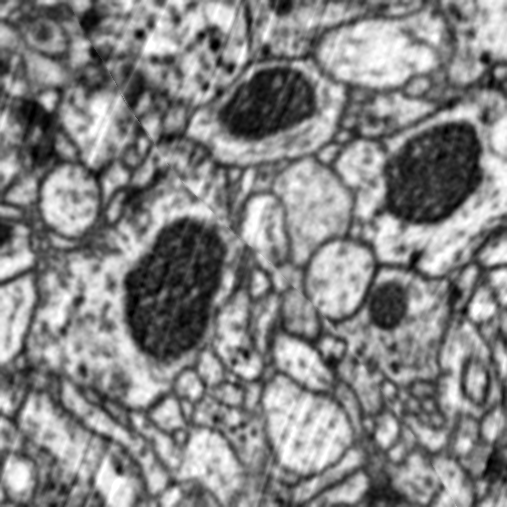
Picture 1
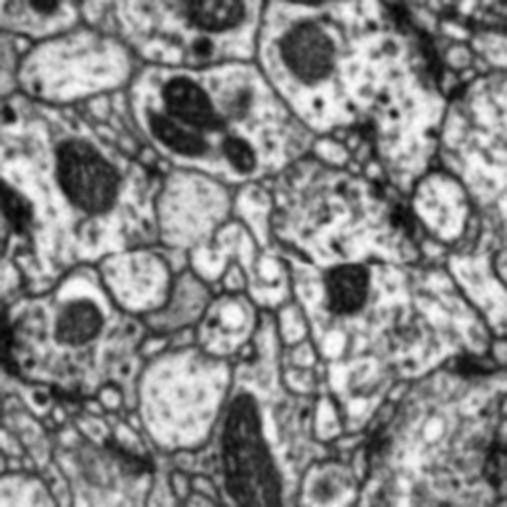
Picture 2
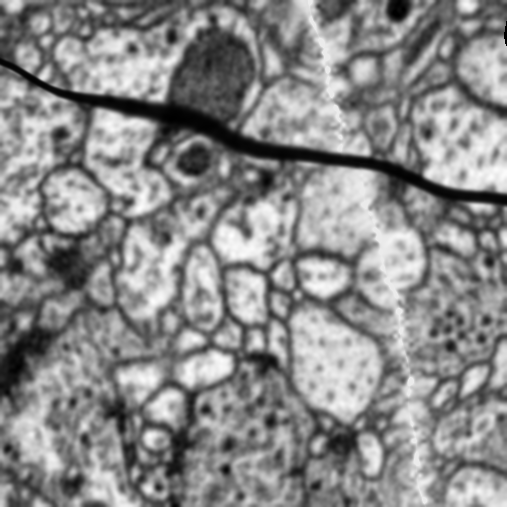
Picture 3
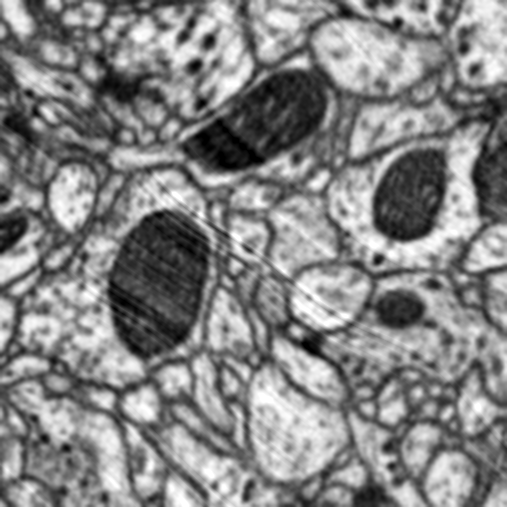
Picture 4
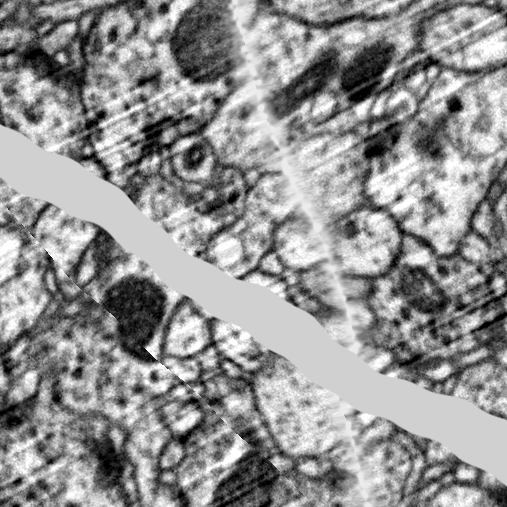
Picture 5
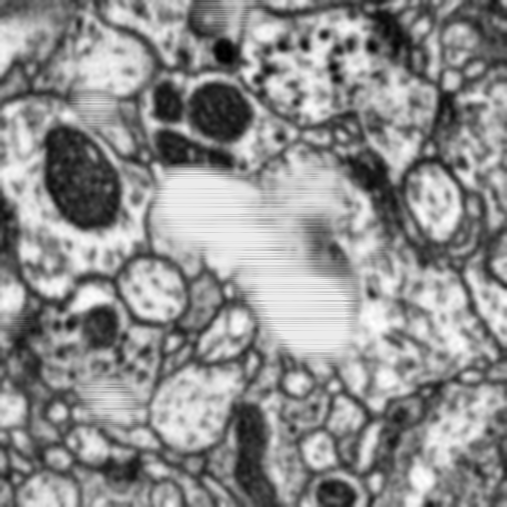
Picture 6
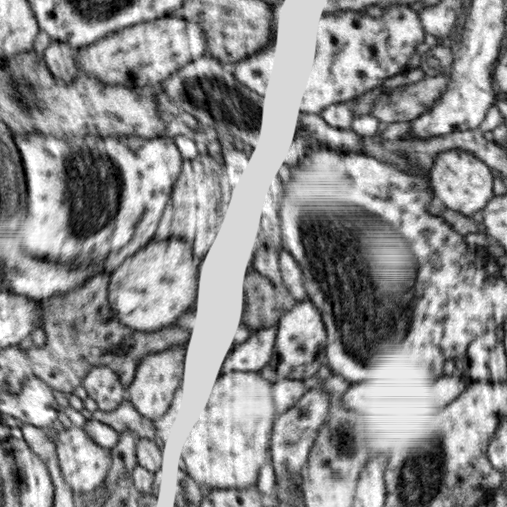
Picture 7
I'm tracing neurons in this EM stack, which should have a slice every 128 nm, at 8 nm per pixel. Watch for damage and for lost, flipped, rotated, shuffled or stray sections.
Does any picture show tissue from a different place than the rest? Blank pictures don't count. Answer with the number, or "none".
none

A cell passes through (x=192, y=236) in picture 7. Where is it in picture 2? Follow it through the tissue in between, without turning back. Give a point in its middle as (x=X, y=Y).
(x=190, y=205)

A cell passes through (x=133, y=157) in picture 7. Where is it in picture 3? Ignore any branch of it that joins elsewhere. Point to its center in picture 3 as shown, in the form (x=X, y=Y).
(x=468, y=162)

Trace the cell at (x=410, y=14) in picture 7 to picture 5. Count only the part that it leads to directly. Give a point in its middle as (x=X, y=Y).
(x=174, y=50)

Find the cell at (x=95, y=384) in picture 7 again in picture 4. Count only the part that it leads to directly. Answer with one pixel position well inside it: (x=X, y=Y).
(x=392, y=404)

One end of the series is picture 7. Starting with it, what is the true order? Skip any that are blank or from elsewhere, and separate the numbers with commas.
7, 4, 1, 6, 2, 5, 3

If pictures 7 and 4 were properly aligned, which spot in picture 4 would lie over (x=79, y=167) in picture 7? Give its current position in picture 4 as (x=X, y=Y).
(x=417, y=182)

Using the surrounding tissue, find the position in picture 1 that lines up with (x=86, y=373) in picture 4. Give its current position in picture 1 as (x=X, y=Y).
(x=98, y=387)

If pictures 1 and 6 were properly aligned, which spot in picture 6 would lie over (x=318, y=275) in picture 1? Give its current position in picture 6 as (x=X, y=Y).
(x=182, y=289)

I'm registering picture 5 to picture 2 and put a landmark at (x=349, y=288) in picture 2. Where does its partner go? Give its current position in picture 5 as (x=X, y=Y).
(x=130, y=311)

